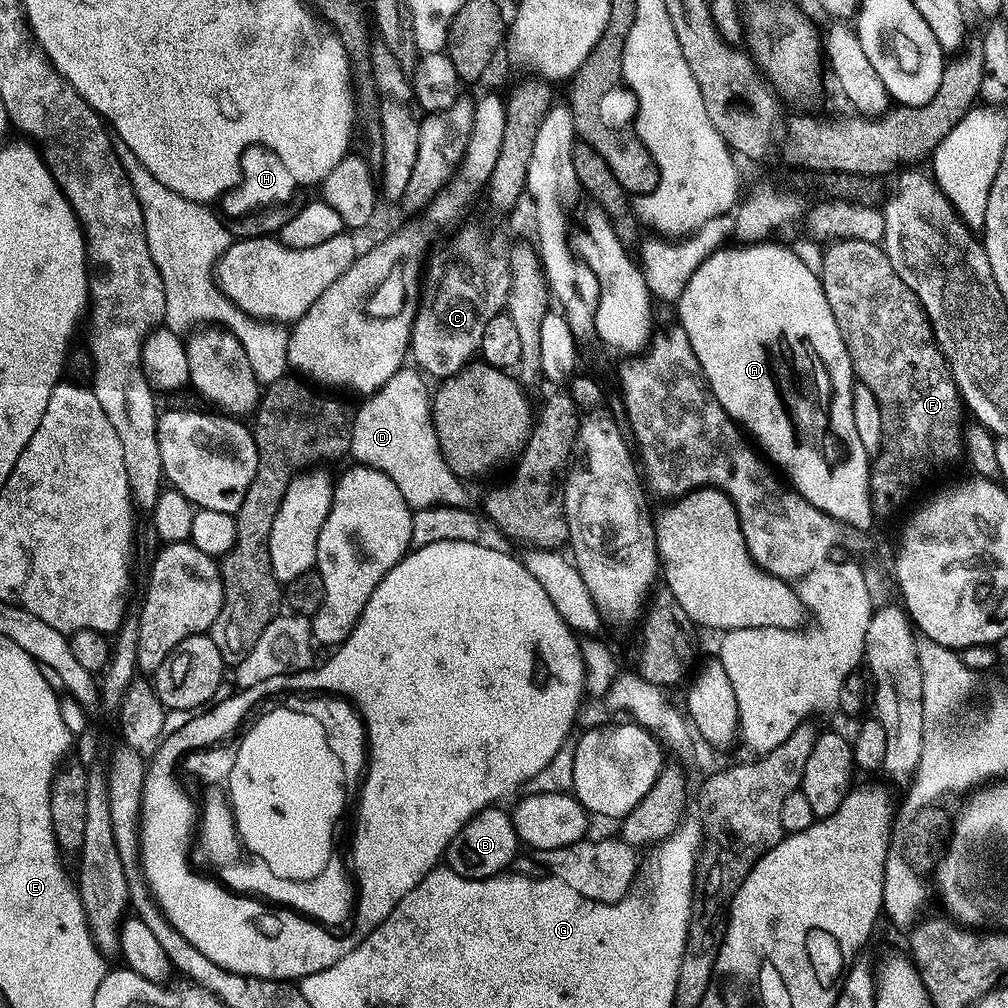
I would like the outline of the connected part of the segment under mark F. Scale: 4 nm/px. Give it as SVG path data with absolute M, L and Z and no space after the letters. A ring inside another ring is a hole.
M833 240L825 248L828 249L820 260L820 268L818 264L818 275L826 294L826 302L830 302L834 322L838 322L838 330L844 336L853 377L861 385L870 388L881 410L883 440L870 464L868 490L873 509L877 513L888 512L892 504L902 503L923 480L930 479L939 468L961 459L964 438L960 424L960 391L956 388L924 307L918 302L914 290L910 290L910 286L898 278L883 247L857 240Z

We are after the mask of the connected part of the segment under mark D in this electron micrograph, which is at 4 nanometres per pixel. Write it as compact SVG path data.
M415 367L400 368L377 392L354 412L352 421L351 459L365 468L377 468L394 486L409 508L436 505L463 505L465 481L455 476L446 466L432 425L430 388L424 385L425 377Z

